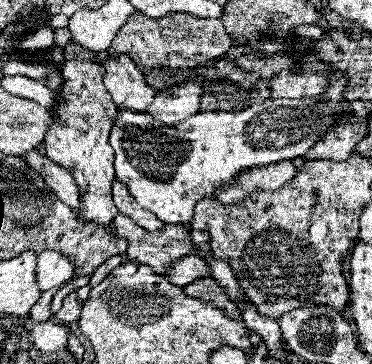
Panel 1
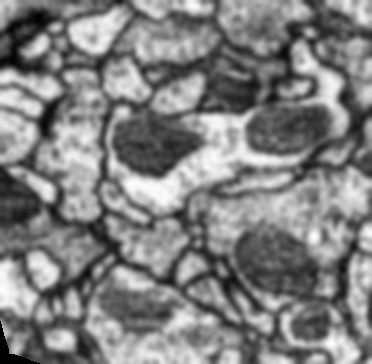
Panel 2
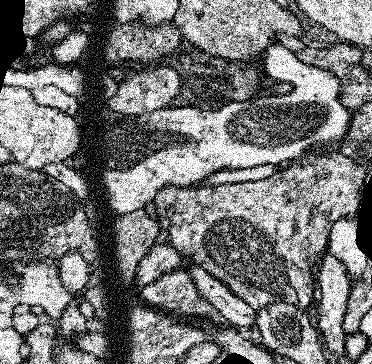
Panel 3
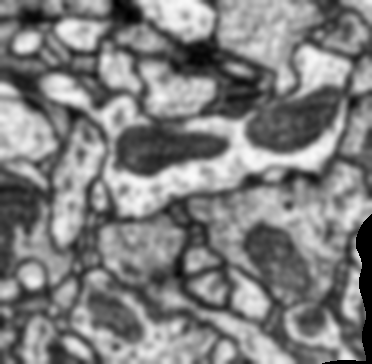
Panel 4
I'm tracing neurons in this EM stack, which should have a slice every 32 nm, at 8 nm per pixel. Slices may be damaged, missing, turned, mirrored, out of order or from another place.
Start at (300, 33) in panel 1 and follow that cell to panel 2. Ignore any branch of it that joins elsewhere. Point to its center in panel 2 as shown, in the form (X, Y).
(310, 32)

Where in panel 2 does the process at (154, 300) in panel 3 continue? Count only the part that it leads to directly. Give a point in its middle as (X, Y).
(208, 291)

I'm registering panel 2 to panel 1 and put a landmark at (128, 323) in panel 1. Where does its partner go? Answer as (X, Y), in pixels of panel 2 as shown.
(137, 330)

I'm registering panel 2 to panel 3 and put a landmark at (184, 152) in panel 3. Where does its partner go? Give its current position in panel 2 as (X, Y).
(211, 156)

